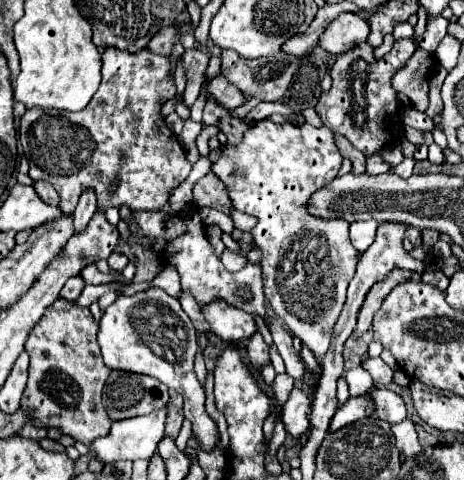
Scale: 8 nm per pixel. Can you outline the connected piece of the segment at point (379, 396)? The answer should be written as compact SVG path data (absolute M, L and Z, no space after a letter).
M369 388L365 396L375 404L375 412L379 418L387 418L387 422L401 422L405 420L405 402L399 394L387 388Z

